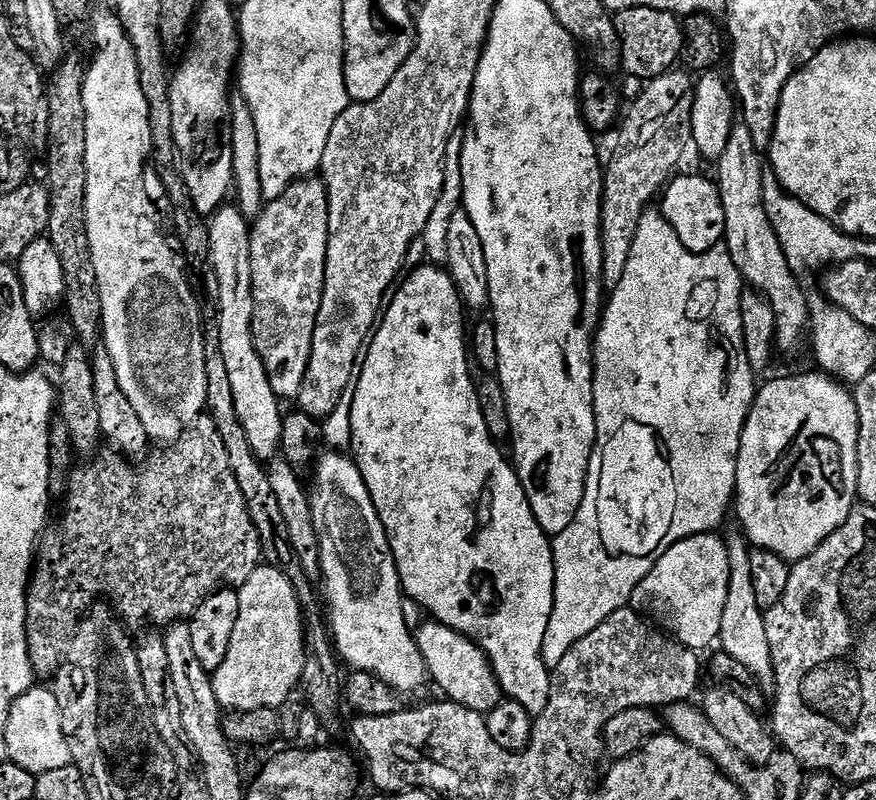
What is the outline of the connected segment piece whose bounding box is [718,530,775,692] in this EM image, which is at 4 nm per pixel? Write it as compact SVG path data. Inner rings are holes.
M735 530L725 537L725 546L730 562L731 577L728 579L726 608L722 614L719 645L723 653L732 660L746 666L764 691L775 687L775 672L770 654L769 639L766 635L765 613L756 604L754 588L752 588L752 570L750 560L750 545L747 537L741 531Z

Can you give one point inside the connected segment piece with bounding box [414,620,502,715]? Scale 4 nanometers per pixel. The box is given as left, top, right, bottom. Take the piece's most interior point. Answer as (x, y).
(457, 664)

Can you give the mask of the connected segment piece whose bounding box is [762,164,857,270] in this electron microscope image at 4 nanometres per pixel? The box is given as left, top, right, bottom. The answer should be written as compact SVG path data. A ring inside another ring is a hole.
M770 164L765 165L762 169L762 182L764 186L762 203L768 210L772 228L780 239L783 252L793 269L800 270L800 267L806 263L818 264L827 269L833 265L833 262L843 262L855 255L854 250L857 243L853 239L845 239L843 235L833 232L834 229L828 220L816 212L811 212L803 203L788 196ZM828 233L832 235L829 236L827 242L823 242L821 238Z

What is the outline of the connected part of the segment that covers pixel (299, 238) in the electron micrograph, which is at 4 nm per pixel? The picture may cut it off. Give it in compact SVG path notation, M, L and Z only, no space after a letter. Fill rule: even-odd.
M300 178L288 187L281 196L267 205L268 209L251 225L249 238L250 274L252 275L253 292L253 324L252 332L256 349L264 360L265 370L274 372L303 372L308 373L308 367L312 361L312 343L314 342L314 330L318 322L318 310L322 306L322 294L324 293L324 271L326 270L326 254L328 253L328 190L320 178Z

